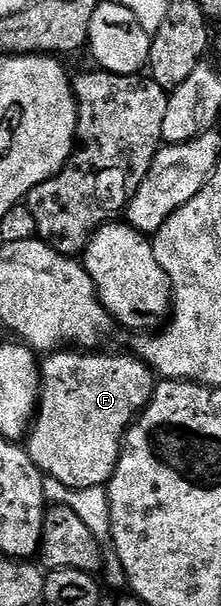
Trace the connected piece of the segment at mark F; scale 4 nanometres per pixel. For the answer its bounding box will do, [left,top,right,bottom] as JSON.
[27,349,155,489]

